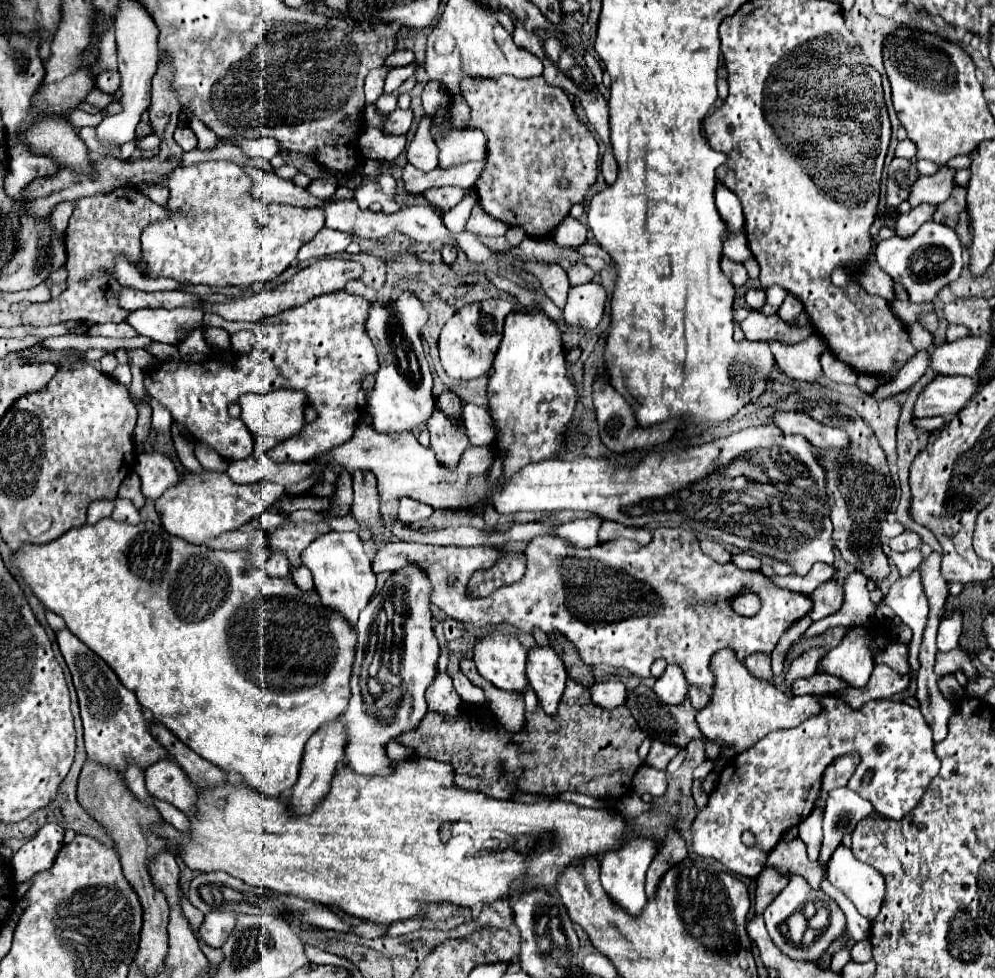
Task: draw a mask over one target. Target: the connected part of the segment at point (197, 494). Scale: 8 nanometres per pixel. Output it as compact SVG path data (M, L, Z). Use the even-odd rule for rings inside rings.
M207 471L207 475L203 477L189 475L181 479L179 487L171 487L167 495L159 497L155 509L161 515L161 523L169 535L185 539L191 545L207 545L209 539L215 539L227 531L237 531L243 525L247 525L251 519L257 519L283 495L285 495L283 485L275 485L275 483L237 485L231 483L227 475Z

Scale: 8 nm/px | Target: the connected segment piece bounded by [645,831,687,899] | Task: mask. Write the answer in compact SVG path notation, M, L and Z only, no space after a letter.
M671 831L665 839L665 843L661 845L659 853L653 857L649 869L647 869L647 881L645 881L645 893L647 899L655 897L655 891L659 889L659 883L663 879L663 875L677 863L681 863L683 859L687 859L687 847L685 841Z

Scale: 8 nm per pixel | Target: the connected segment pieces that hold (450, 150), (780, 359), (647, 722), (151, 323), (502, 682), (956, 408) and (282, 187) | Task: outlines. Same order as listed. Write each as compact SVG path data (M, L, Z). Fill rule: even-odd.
M435 123L429 127L429 133L439 147L439 165L451 167L465 161L481 161L487 157L487 139L483 131L449 131L447 125Z
M809 335L805 341L795 345L781 345L781 343L769 343L769 345L779 369L793 381L815 383L823 377L819 355L825 351L825 347L823 343L819 343L817 335Z
M639 687L639 689L631 691L629 699L627 699L627 709L631 711L631 715L635 717L639 727L651 739L657 739L661 743L675 745L675 747L681 747L681 749L685 749L691 739L701 739L697 723L695 723L695 715L707 705L709 705L709 697L705 693L701 693L699 689L695 689L695 687L689 689L687 703L683 703L679 707L667 707L665 703L659 703L659 699L655 699L655 695L651 695L651 689L647 689L647 687Z
M181 307L181 309L137 309L131 313L131 319L127 323L139 333L147 335L153 341L159 343L177 343L183 339L191 329L201 327L203 311ZM179 327L183 327L187 333L179 333Z
M491 633L475 643L473 663L497 689L525 695L529 683L525 675L525 661L527 651L521 647L519 639L511 635Z
M939 375L935 377L925 391L919 395L913 415L915 417L947 417L957 415L967 401L979 391L977 379L967 377L951 377L951 375Z
M245 167L245 173L253 181L253 189L249 191L251 197L265 201L265 203L285 203L293 207L313 207L323 205L321 199L311 197L303 187L293 185L287 179L281 179L275 173L265 173L257 167Z

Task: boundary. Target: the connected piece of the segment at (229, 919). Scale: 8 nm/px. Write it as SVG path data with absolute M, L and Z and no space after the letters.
M223 911L223 913L211 913L205 917L201 925L201 937L211 947L221 947L231 931L235 929L237 913L235 911Z

